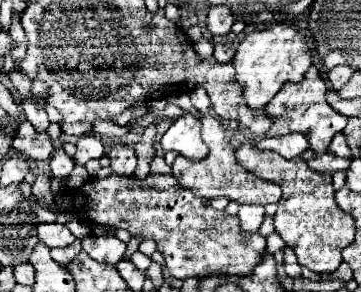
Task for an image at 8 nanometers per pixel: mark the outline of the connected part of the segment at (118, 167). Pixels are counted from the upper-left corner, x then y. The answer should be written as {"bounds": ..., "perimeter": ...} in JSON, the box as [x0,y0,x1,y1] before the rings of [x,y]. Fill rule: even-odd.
{"bounds":[108,145,136,177],"perimeter":[[[116,145],[116,147],[110,149],[108,157],[110,157],[112,173],[116,173],[116,175],[126,175],[126,177],[132,177],[132,175],[134,175],[136,155],[134,155],[134,149],[132,149],[132,147]]]}

